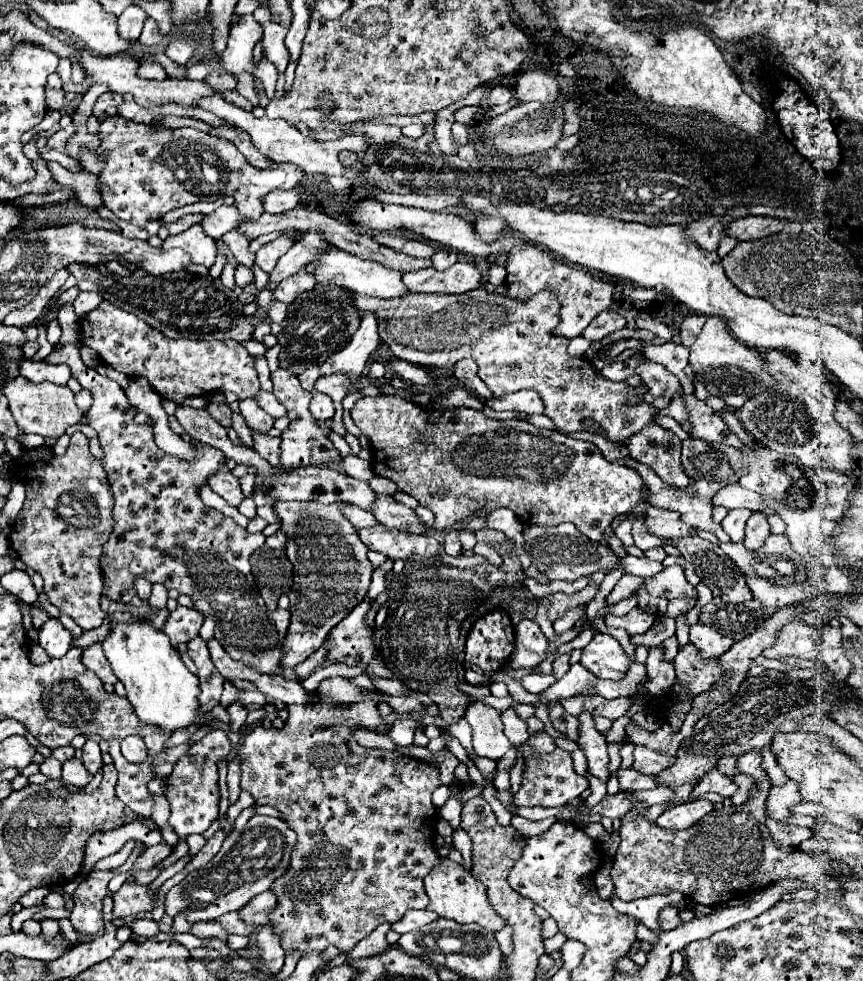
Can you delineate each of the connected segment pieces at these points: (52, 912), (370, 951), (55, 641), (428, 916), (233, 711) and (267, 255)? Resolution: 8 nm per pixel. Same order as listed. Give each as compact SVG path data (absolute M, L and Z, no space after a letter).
M65 907L59 909L46 908L41 912L34 914L32 919L35 921L40 921L41 919L45 919L45 918L52 918L55 920L59 920L61 918L69 918L69 916L70 916L70 912L67 911Z
M382 923L376 927L376 933L370 933L364 941L360 941L360 945L356 945L356 949L352 949L348 963L354 959L362 959L362 957L372 957L378 955L382 951L386 951L390 945L386 943L386 933L390 931L390 923Z
M48 619L40 627L40 647L44 647L52 659L64 657L70 649L70 643L72 643L72 633L64 629L58 619Z
M424 909L424 911L406 911L404 917L396 923L392 923L392 931L396 933L408 933L408 931L414 931L414 929L420 929L422 925L428 925L432 921L436 921L436 913Z
M234 703L234 705L228 707L228 715L230 715L230 719L232 719L230 729L232 729L232 731L240 731L242 725L244 725L244 721L246 721L246 717L248 717L248 711L246 711L246 707Z
M278 237L278 239L274 239L272 243L266 243L266 245L262 245L262 247L256 251L254 263L256 263L262 271L270 273L270 271L276 267L276 261L278 261L290 247L292 247L292 241L288 241L288 237Z

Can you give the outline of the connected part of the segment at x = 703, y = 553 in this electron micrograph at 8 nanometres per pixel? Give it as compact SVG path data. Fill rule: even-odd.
M680 537L680 539L676 539L676 541L666 541L664 545L674 545L684 559L688 559L690 563L694 563L694 565L696 565L696 573L700 575L702 583L704 583L706 587L710 587L712 595L720 597L724 603L740 605L740 603L752 599L752 593L750 593L750 589L748 589L748 585L746 585L746 581L744 581L742 571L734 565L732 559L728 559L728 557L722 553L722 549L720 549L718 545L712 545L710 541L704 541L704 539L698 539L698 537Z

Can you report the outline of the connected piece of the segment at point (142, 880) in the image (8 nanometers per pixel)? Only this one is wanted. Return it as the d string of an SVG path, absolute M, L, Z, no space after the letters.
M159 865L148 869L148 870L140 870L134 874L134 878L136 883L140 885L148 885L151 881L153 881L161 872L161 867Z

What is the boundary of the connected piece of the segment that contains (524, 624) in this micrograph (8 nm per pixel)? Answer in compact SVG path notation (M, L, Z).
M520 621L514 627L514 643L516 645L524 645L526 649L532 649L534 653L544 653L548 649L548 639L544 637L544 633L540 631L536 621Z

